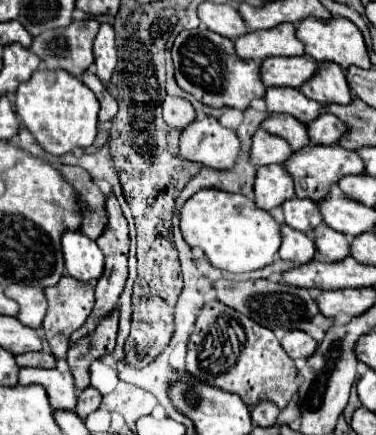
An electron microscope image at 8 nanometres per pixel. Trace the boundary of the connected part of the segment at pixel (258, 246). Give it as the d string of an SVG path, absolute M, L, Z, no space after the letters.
M201 189L193 197L189 197L179 211L179 229L181 229L183 239L191 247L199 247L215 267L231 271L231 273L255 271L255 269L261 269L261 267L273 263L273 255L277 253L277 249L281 245L279 223L267 211L259 209L255 205L255 201L247 195L227 193L221 189Z

